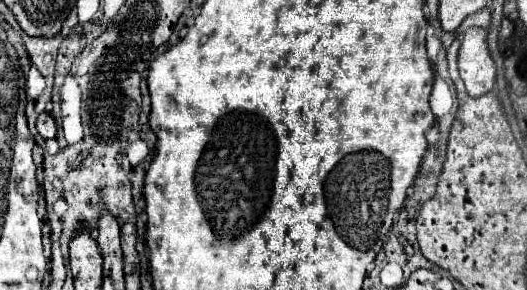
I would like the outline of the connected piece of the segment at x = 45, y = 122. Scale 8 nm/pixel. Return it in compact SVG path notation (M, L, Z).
M41 113L37 117L37 131L45 139L55 139L57 137L57 123L55 123L55 119L53 119L51 113Z

